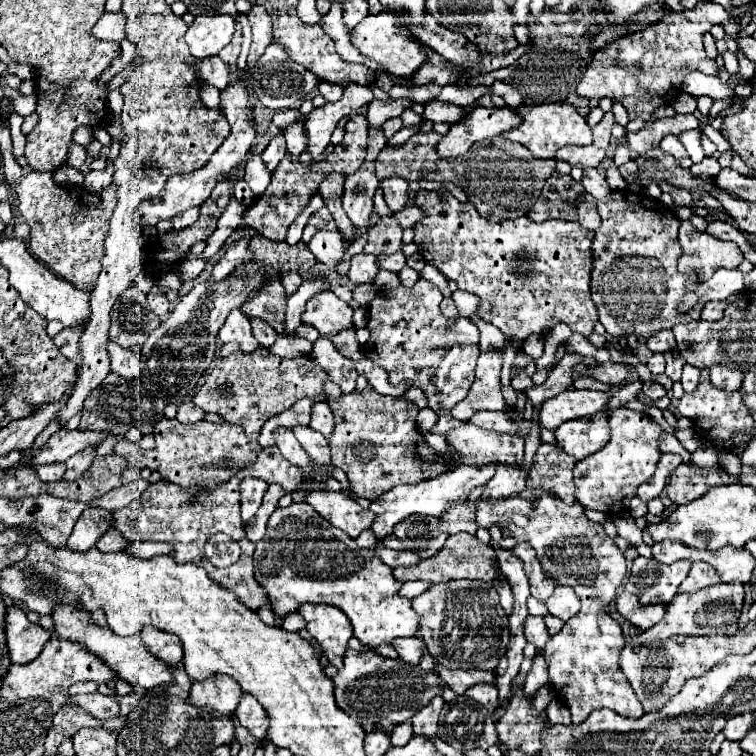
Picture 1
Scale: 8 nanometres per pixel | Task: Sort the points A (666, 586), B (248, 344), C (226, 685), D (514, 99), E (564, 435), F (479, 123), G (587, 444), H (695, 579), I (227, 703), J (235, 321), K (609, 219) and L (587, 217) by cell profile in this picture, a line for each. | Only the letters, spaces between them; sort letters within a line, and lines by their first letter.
A
B J
C I
D
E G
F
H
K
L

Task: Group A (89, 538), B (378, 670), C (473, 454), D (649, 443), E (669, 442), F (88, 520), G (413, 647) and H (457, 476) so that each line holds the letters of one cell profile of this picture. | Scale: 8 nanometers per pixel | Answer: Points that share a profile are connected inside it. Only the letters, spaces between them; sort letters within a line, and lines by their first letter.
A F
B
C
D
E
G
H

